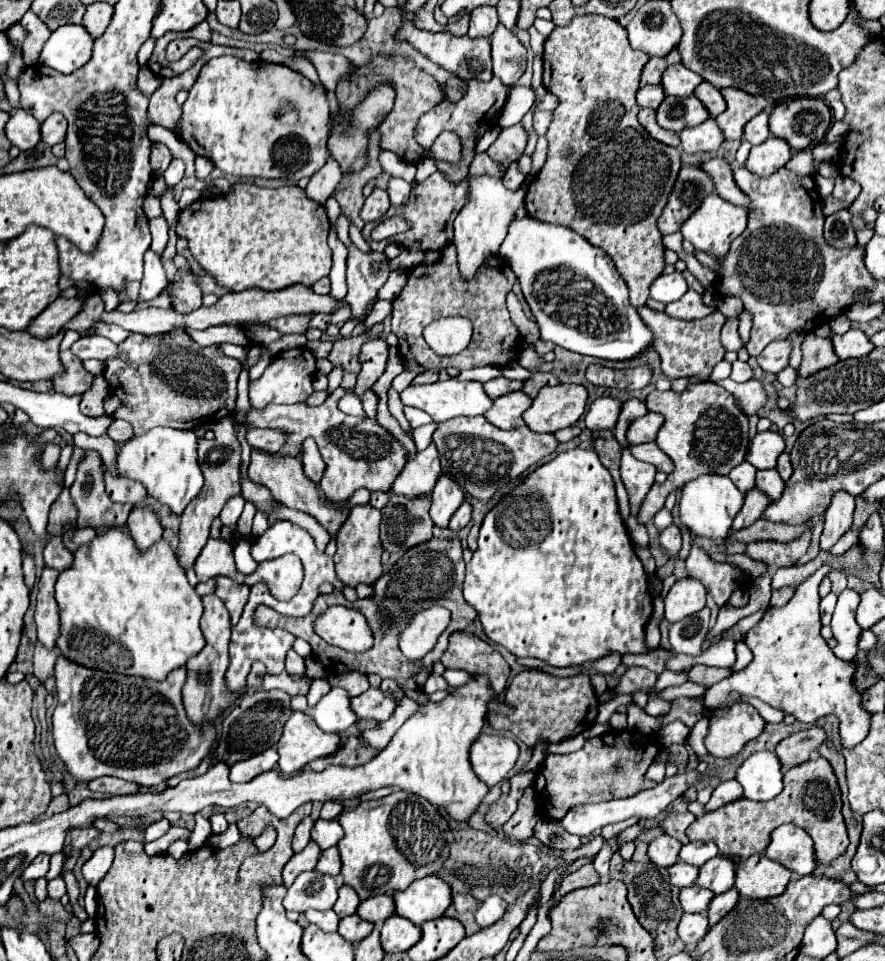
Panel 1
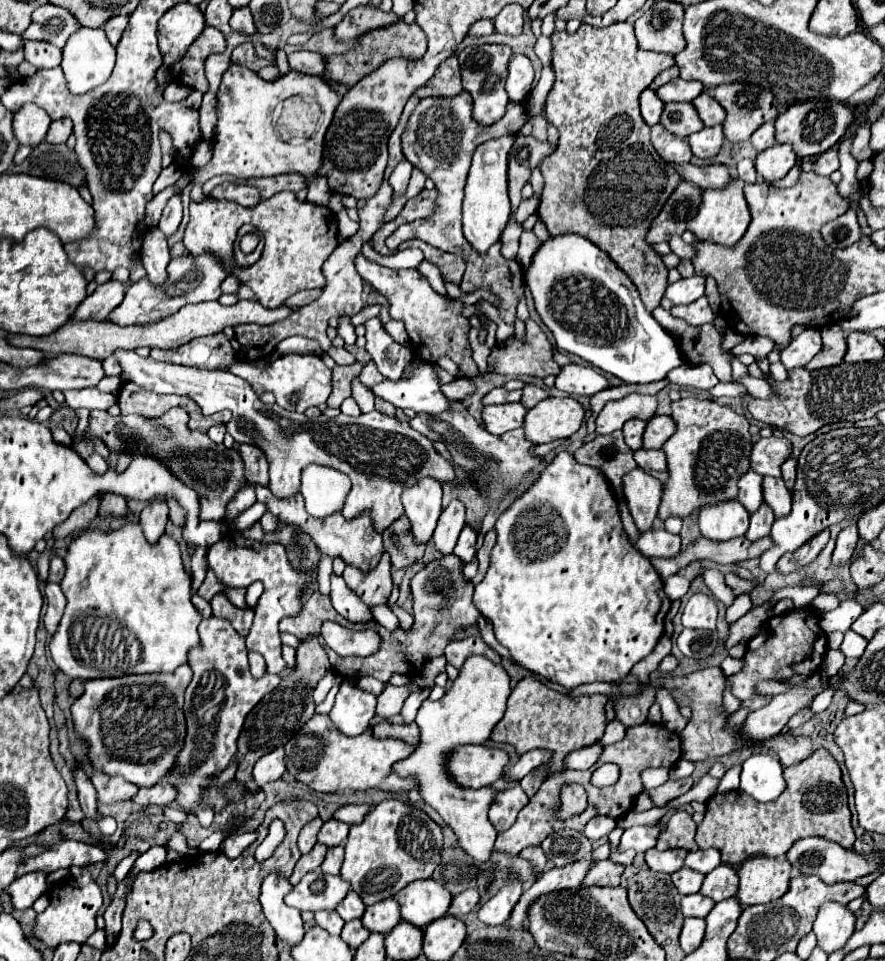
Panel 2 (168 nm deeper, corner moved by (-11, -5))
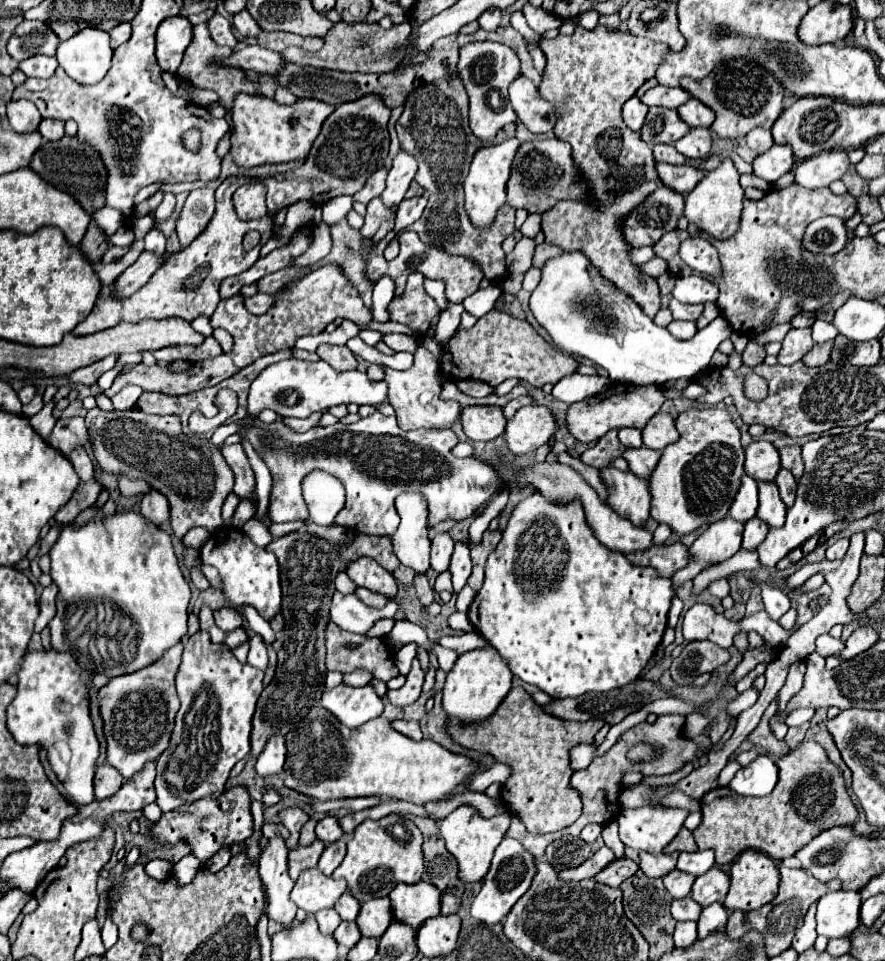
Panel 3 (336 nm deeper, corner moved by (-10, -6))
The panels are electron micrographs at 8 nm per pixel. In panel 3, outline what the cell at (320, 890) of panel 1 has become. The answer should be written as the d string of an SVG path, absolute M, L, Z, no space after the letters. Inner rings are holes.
M306 869L300 873L290 899L306 913L316 913L320 909L332 909L344 889L344 879L332 879L318 869Z

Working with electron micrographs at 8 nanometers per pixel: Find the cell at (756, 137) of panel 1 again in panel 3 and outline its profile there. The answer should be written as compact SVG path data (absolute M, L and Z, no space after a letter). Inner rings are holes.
M752 129L746 135L746 143L756 153L766 153L774 145L774 139L772 139L772 133L768 129Z

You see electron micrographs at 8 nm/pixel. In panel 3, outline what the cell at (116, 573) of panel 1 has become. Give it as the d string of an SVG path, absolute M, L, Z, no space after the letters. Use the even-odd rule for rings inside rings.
M150 491L140 503L140 513L142 515L134 511L116 513L106 519L94 519L78 529L64 527L56 545L50 549L50 575L60 589L56 601L58 613L48 625L52 633L52 649L76 651L78 655L78 647L72 647L72 643L66 639L64 619L66 607L70 603L94 599L110 601L104 605L108 609L114 609L114 621L108 625L106 635L112 635L112 631L128 631L128 641L118 645L114 659L110 657L110 653L106 653L106 657L82 657L84 651L80 653L80 657L76 657L80 667L90 673L94 673L96 669L108 679L152 665L164 655L164 651L184 641L188 635L190 587L178 567L170 535L156 527L170 519L170 503L162 493ZM112 603L124 615L128 615L130 623L128 619L124 619L124 615L120 615L120 611L116 611L116 607L112 607Z

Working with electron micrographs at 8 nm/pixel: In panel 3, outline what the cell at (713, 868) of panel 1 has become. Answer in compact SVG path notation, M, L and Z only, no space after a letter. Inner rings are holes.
M712 867L708 873L696 877L692 887L692 899L698 901L702 907L708 907L710 903L722 901L730 887L730 875L722 871L720 867Z

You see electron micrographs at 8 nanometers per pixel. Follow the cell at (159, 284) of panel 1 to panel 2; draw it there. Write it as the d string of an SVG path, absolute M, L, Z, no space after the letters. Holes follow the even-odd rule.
M151 228L145 234L143 246L141 246L141 260L143 260L143 266L147 270L149 280L155 286L165 280L165 268L167 268L171 256L169 256L167 238L159 228Z

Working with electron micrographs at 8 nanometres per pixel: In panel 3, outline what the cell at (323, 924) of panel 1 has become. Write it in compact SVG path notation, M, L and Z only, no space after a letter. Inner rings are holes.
M322 909L314 917L316 917L316 921L320 925L320 931L324 935L332 935L336 931L336 927L340 925L340 921L342 921L334 909Z

